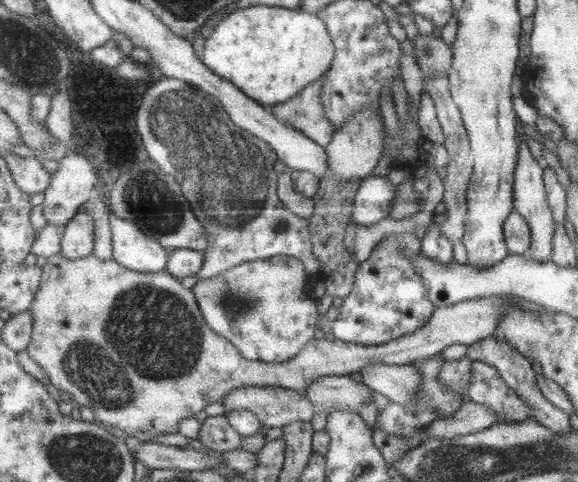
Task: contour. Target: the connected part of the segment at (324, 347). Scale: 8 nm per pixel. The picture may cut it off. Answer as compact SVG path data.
M62 252L48 259L42 269L41 290L37 291L30 308L35 320L28 348L31 357L41 364L58 390L70 393L77 403L92 409L98 422L117 427L124 435L134 436L145 443L153 436L179 433L181 420L197 416L209 404L223 402L235 388L246 385L282 386L303 395L309 385L321 376L351 375L371 364L411 365L419 359L434 357L451 344L475 345L479 340L497 333L499 322L511 308L521 308L517 299L497 295L464 300L437 307L432 319L423 328L387 344L365 346L330 335L323 339L313 337L295 358L285 363L267 364L247 360L236 344L214 331L205 320L193 288L185 288L181 279L167 270L157 274L137 272L119 264L114 258L101 260L93 254L73 260Z

